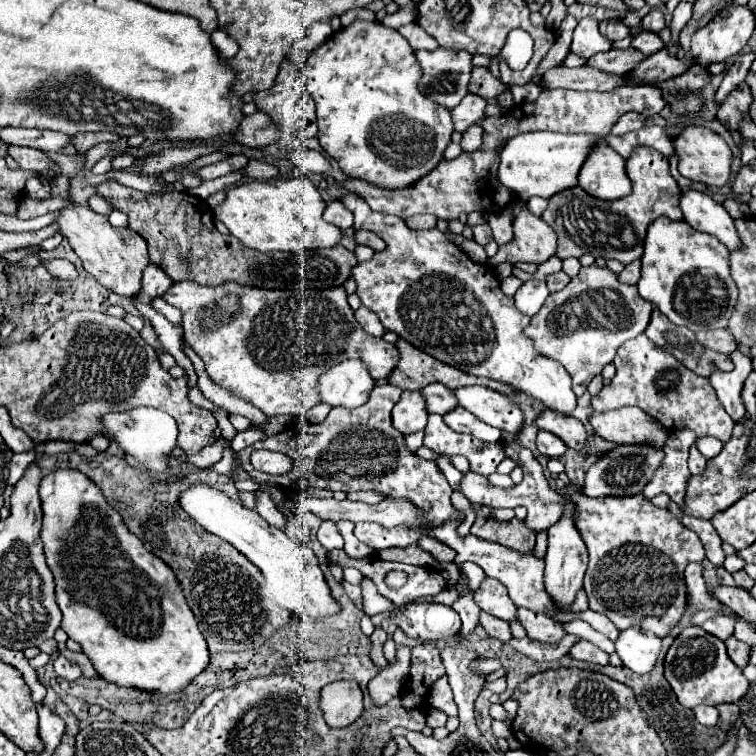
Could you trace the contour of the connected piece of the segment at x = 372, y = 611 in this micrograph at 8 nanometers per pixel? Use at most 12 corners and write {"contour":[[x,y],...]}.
{"contour":[[363,577],[363,611],[375,617],[397,609],[389,599],[377,593],[377,587]]}

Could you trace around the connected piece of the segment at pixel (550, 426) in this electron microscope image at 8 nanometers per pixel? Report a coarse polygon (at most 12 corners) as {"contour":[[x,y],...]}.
{"contour":[[557,411],[537,417],[539,429],[557,435],[567,447],[583,453],[583,423]]}

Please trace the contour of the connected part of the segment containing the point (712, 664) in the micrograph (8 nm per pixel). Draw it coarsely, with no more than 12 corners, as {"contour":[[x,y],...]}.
{"contour":[[689,627],[665,657],[679,703],[737,703],[749,681],[725,643]]}

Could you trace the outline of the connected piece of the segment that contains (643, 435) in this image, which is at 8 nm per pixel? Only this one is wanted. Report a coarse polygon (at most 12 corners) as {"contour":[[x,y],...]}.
{"contour":[[639,407],[589,417],[615,445],[661,449],[669,431]]}

